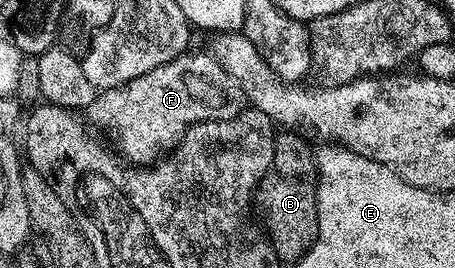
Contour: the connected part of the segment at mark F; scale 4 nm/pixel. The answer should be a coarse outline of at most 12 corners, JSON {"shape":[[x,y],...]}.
{"shape":[[185,51],[97,92],[87,120],[144,167],[221,120],[220,64]]}

